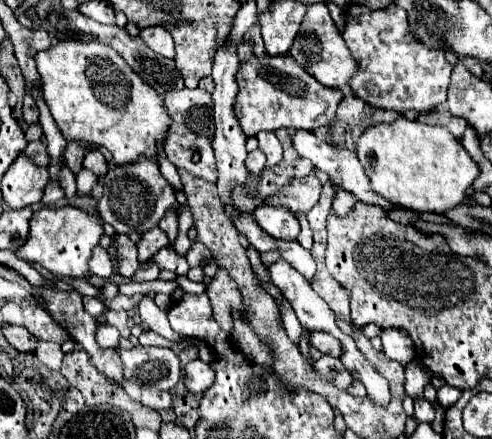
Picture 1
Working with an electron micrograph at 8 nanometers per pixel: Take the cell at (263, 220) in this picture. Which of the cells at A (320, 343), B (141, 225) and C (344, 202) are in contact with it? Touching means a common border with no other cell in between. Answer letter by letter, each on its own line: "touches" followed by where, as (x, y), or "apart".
A: apart
B: apart
C: apart

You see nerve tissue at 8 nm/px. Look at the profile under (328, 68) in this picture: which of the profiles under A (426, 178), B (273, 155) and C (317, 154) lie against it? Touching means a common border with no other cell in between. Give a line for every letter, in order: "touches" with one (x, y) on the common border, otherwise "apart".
A: apart
B: apart
C: apart

